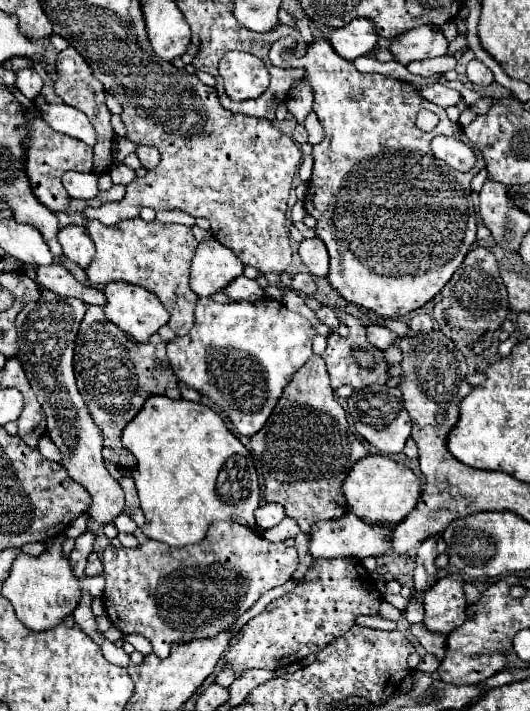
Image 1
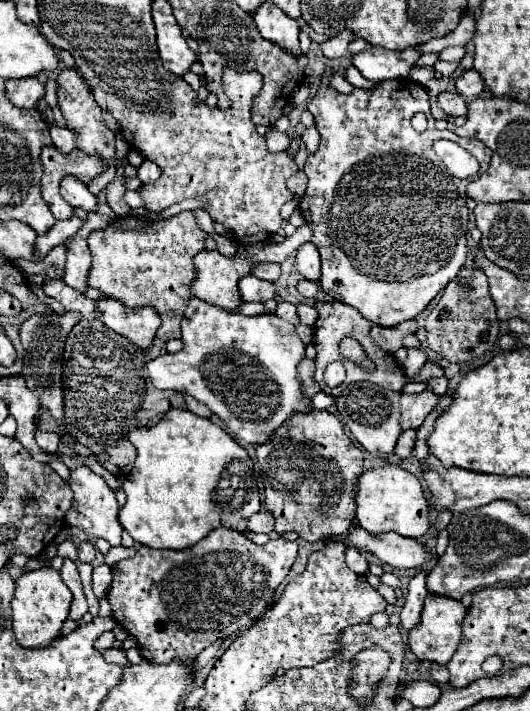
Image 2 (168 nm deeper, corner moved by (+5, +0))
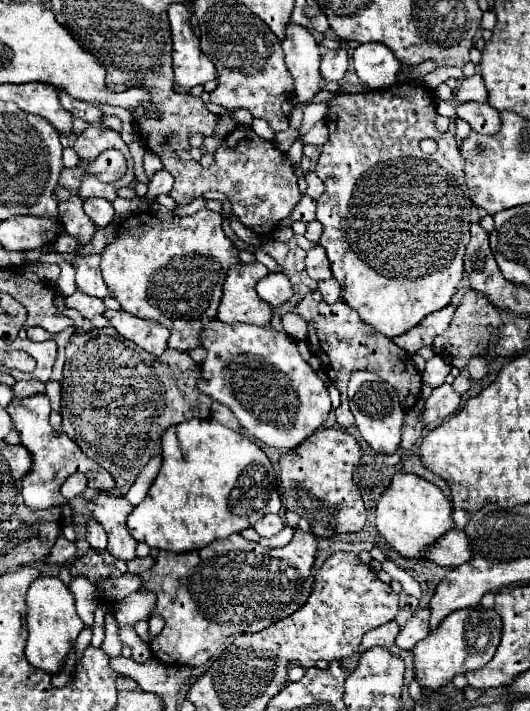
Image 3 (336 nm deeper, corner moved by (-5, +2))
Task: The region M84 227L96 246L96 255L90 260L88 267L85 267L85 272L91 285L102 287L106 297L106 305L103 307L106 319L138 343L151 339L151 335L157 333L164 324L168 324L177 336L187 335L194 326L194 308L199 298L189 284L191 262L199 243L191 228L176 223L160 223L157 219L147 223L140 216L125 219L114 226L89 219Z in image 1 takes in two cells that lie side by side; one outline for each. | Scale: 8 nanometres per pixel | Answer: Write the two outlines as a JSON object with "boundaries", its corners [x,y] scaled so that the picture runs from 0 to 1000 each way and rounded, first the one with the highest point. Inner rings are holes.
{"boundaries":[[[[264,304],[255,305],[255,308],[236,308],[236,311],[219,314],[215,318],[202,318],[181,308],[168,308],[162,309],[158,319],[181,346],[181,359],[170,366],[166,376],[160,376],[170,399],[192,404],[200,398],[234,397],[277,406],[277,409],[287,411],[298,419],[302,426],[321,440],[319,451],[315,451],[321,463],[334,473],[353,471],[362,459],[366,459],[366,433],[375,419],[366,414],[357,399],[360,368],[375,342],[370,339],[360,321],[332,314],[302,314],[296,308],[277,314]]],[[[209,397],[192,402],[192,408],[200,418],[200,429],[194,432],[200,449],[260,482],[285,477],[285,471],[296,468],[298,463],[319,451],[321,440],[287,411],[270,404],[234,397]]]]}

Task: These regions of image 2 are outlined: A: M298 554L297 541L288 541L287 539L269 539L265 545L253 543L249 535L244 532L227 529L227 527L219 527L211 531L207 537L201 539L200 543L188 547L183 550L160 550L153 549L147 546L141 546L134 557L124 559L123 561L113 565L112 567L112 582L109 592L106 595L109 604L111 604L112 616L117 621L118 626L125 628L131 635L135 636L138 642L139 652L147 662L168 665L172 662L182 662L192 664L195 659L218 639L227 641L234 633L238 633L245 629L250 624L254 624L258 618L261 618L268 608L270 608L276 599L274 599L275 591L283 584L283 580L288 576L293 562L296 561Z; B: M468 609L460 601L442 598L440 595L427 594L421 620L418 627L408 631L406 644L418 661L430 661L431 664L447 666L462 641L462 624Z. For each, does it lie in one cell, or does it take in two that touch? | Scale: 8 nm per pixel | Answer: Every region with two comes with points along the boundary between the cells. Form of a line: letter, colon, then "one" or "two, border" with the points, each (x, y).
A: one
B: one

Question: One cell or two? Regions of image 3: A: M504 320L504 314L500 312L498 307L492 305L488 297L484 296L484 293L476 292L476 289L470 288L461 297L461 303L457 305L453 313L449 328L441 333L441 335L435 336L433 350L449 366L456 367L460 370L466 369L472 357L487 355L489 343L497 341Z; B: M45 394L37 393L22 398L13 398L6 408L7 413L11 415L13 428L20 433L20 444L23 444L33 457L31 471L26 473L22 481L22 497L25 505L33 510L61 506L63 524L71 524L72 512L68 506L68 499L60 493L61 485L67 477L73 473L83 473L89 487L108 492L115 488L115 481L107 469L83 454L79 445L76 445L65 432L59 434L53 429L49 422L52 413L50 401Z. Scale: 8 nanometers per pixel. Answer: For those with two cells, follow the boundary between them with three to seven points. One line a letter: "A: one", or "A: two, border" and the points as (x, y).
A: one
B: one

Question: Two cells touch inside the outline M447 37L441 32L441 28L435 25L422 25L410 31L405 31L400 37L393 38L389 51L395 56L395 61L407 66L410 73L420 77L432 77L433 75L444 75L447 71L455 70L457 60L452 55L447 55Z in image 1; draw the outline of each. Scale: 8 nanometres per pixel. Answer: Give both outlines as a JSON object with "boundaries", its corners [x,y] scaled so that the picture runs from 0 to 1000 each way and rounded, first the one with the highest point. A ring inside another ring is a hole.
{"boundaries":[[[[796,35],[742,53],[734,72],[743,76],[745,86],[768,93],[775,86],[843,77],[845,60],[832,39]]],[[[834,77],[813,83],[775,86],[768,90],[770,100],[792,108],[838,105],[843,100],[858,98],[862,84],[853,77]]]]}

